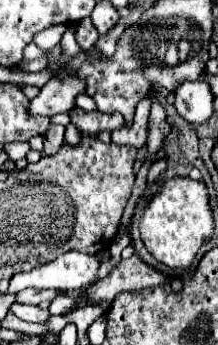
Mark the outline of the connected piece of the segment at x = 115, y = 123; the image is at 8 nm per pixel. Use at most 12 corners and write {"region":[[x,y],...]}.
{"region":[[75,108],[71,122],[81,134],[123,128],[121,114]]}

